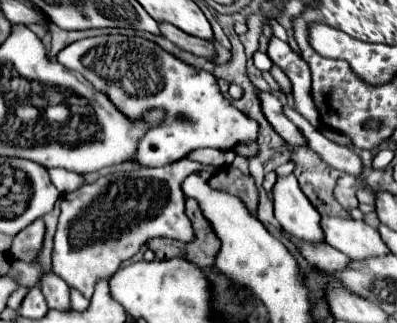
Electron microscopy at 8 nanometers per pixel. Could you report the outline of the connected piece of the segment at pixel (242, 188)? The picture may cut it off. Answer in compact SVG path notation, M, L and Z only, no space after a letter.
M228 165L226 169L220 169L218 173L212 175L212 179L208 181L210 187L226 191L230 195L236 195L238 199L244 201L244 205L248 207L250 215L256 217L260 193L258 193L258 185L256 185L254 177L252 175L244 175L240 169L232 167L232 165Z

